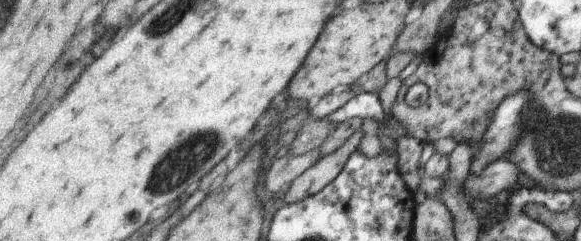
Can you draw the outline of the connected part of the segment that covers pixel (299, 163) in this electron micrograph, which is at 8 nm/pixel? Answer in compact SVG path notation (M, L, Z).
M310 150L303 155L287 154L277 159L266 176L266 186L272 193L285 191L320 160L320 151Z

